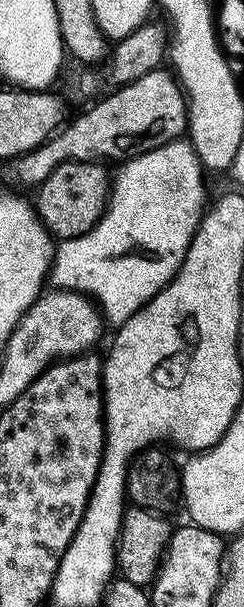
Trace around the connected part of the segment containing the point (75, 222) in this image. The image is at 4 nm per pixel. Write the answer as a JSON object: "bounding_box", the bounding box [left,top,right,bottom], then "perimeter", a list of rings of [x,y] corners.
{"bounding_box":[36,160,112,240],"perimeter":[[[71,160],[56,167],[52,176],[48,176],[48,180],[44,180],[41,186],[37,187],[38,202],[36,198],[36,209],[38,217],[42,219],[42,223],[55,239],[65,240],[84,237],[102,218],[106,211],[108,195],[111,192],[112,185],[111,175],[106,175],[106,170],[102,166],[105,165],[98,160],[92,162]]]}

